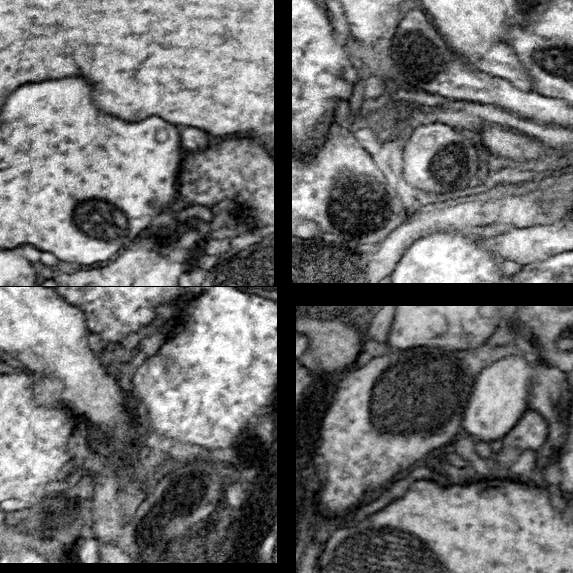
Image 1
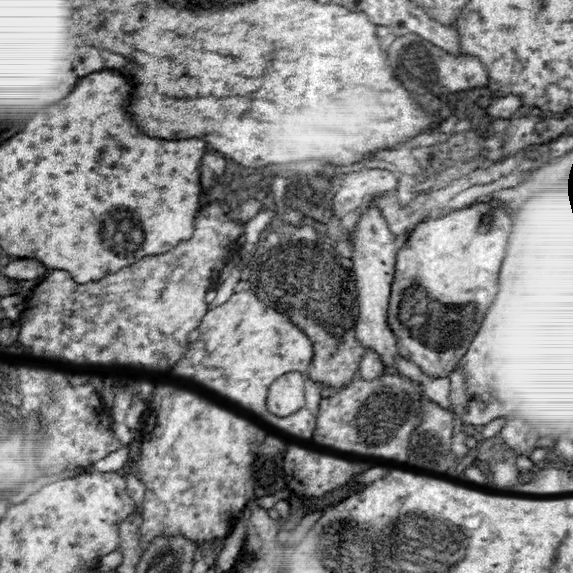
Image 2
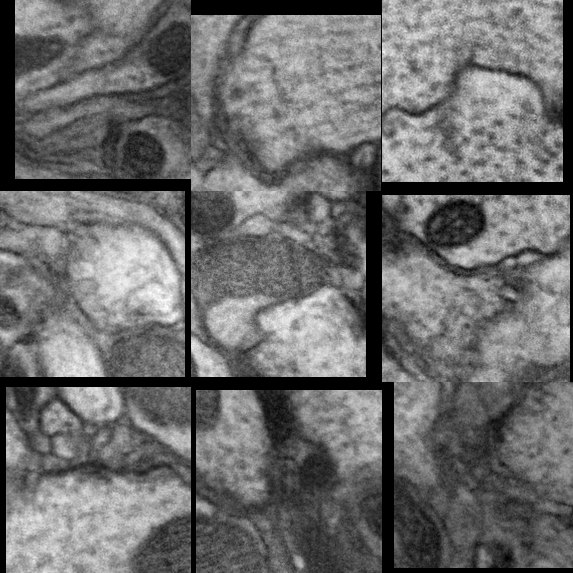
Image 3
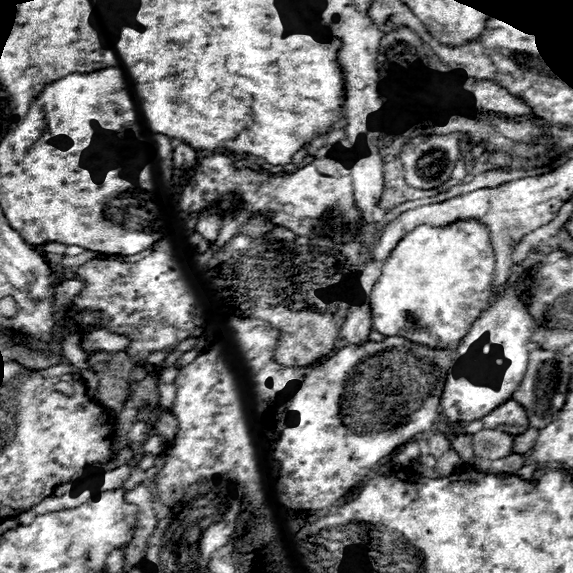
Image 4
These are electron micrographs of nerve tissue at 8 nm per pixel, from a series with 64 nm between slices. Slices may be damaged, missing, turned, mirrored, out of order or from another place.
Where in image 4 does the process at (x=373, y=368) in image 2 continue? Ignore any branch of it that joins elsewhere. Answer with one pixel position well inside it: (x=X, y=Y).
(x=358, y=327)

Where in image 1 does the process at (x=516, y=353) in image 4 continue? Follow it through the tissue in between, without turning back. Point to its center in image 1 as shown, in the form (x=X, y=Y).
(x=500, y=402)

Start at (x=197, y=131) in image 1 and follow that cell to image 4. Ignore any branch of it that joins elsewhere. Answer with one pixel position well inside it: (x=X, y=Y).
(x=184, y=157)

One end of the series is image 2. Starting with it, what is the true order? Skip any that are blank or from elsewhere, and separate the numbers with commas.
2, 4, 3, 1

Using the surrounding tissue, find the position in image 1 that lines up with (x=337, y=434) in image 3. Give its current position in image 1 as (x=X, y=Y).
(x=230, y=416)

